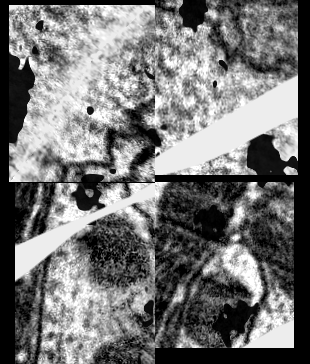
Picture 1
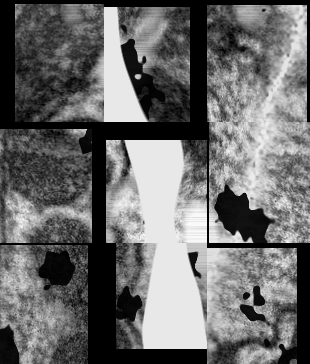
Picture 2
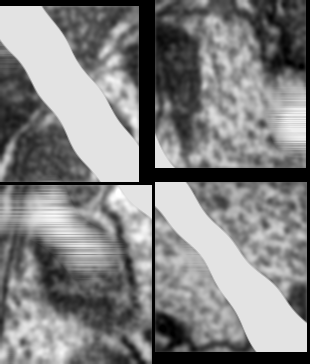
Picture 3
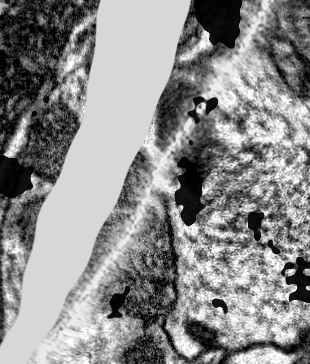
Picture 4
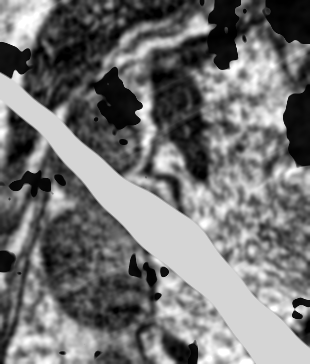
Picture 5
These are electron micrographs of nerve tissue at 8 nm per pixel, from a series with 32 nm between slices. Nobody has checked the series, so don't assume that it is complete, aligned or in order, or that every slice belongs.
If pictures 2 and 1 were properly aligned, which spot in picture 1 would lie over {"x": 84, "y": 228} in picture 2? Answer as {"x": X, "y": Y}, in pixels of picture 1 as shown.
{"x": 134, "y": 219}

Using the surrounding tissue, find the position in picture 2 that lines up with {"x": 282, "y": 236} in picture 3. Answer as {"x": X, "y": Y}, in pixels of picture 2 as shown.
{"x": 281, "y": 257}

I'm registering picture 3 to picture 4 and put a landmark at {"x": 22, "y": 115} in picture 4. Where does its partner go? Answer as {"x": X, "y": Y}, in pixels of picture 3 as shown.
{"x": 9, "y": 137}

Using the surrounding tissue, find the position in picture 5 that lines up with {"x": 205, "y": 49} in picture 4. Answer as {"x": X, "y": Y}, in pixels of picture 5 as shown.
{"x": 195, "y": 35}

